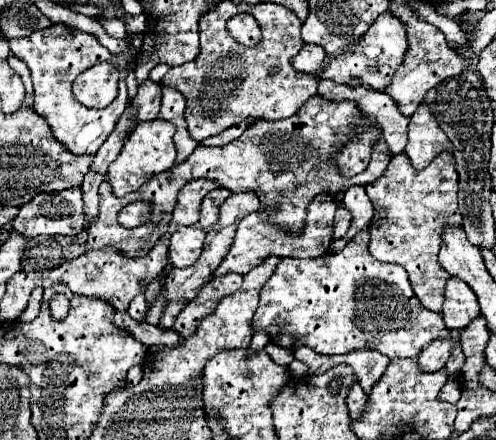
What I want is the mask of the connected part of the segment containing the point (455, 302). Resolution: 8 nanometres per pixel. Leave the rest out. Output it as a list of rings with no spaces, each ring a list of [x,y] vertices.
[[[450,277],[446,283],[444,293],[444,305],[442,305],[442,317],[448,329],[464,329],[470,325],[474,317],[478,317],[478,301],[474,299],[474,291],[460,279]]]

